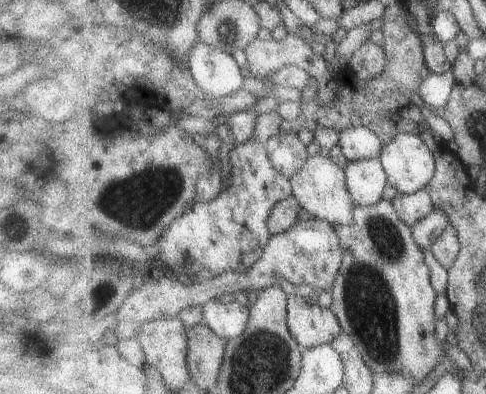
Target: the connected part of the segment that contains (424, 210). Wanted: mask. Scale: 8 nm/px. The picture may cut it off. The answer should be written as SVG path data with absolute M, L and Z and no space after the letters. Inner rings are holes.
M425 189L413 194L399 194L393 201L397 214L404 223L413 226L435 210L433 196Z

